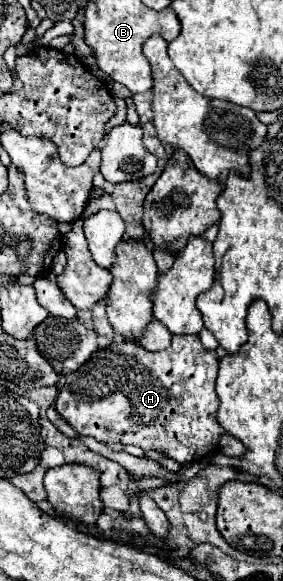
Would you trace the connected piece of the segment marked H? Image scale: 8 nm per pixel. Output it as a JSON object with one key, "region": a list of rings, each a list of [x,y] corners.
{"region":[[[196,334],[174,336],[170,348],[148,352],[138,344],[120,342],[98,350],[86,364],[66,376],[58,392],[56,410],[82,436],[92,436],[100,442],[136,444],[144,450],[160,450],[180,464],[200,460],[218,448],[218,438],[224,434],[216,420],[218,396],[216,379],[218,358],[214,350],[206,350]]]}

